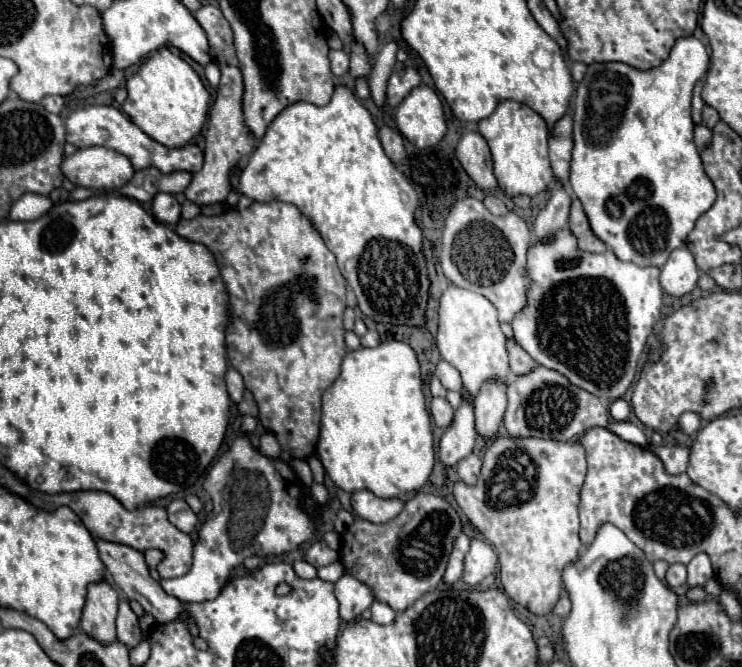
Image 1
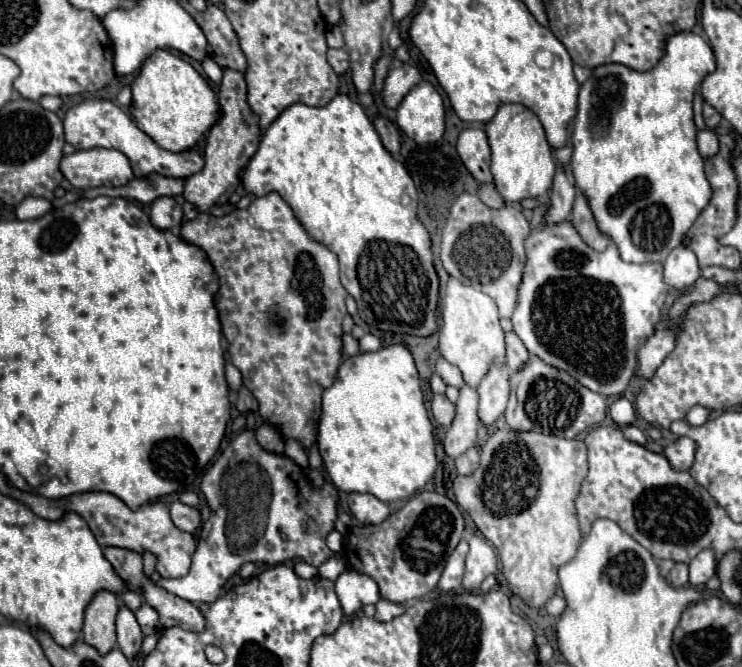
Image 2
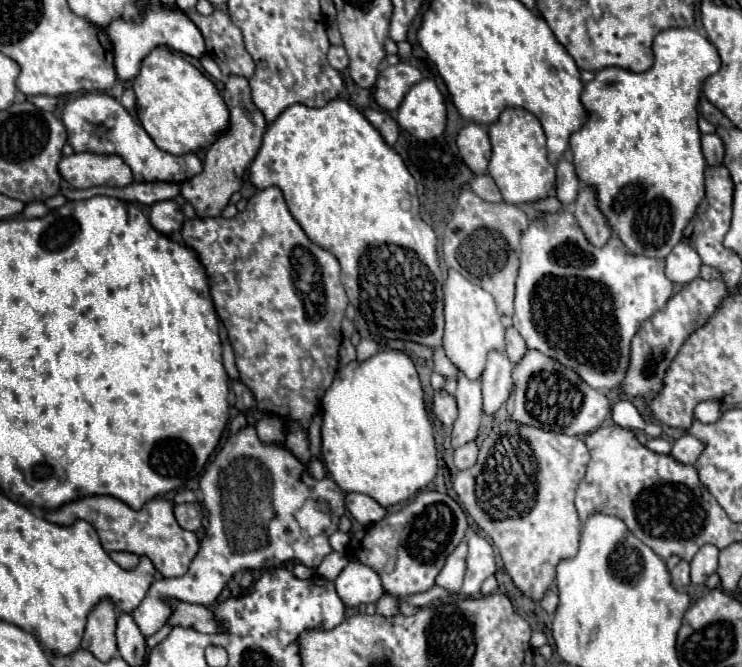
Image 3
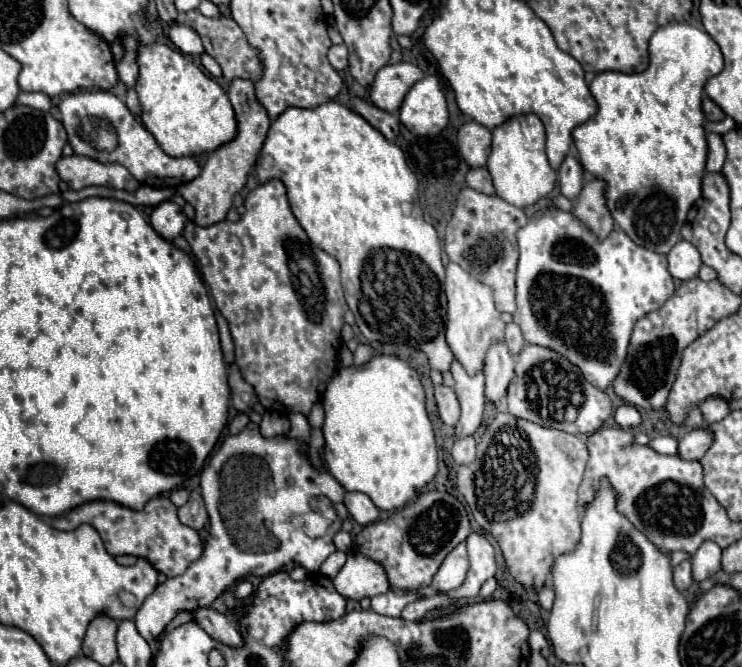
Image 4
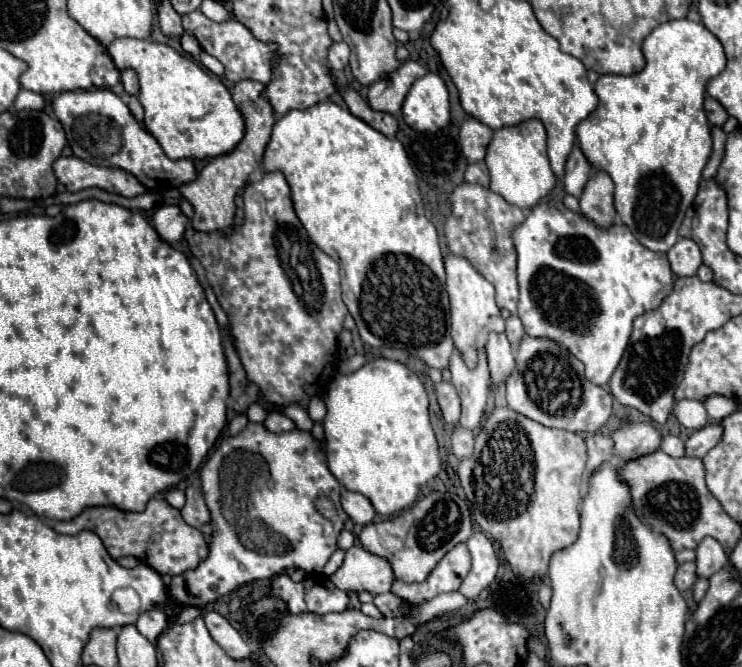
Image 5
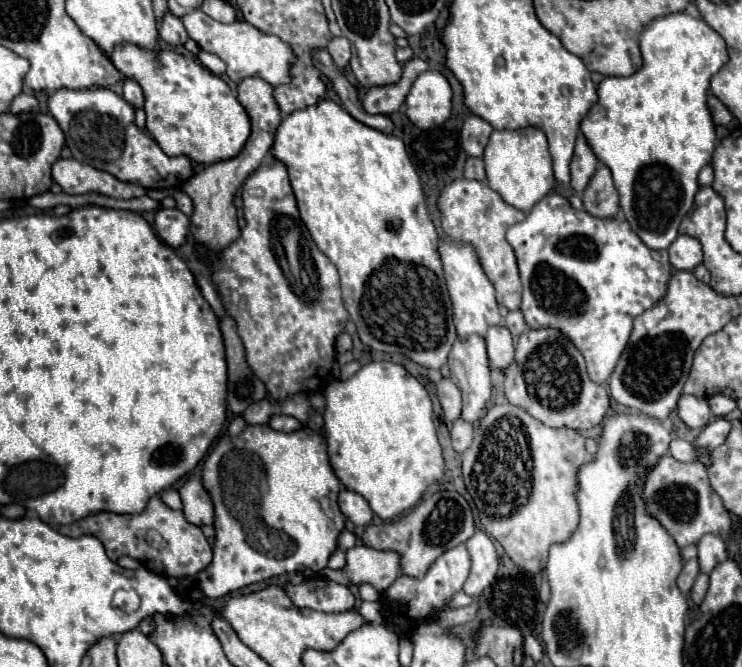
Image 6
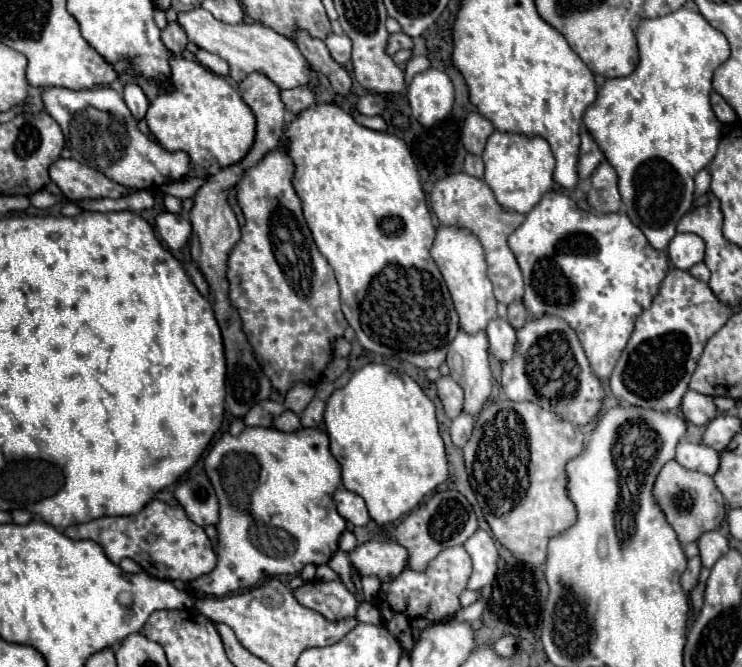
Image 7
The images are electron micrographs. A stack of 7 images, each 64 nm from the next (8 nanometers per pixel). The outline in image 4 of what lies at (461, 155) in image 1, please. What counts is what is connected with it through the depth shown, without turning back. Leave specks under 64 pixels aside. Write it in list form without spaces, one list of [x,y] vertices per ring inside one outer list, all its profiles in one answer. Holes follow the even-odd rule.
[[[470,120],[458,130],[458,150],[470,168],[486,166],[492,134],[486,126]]]

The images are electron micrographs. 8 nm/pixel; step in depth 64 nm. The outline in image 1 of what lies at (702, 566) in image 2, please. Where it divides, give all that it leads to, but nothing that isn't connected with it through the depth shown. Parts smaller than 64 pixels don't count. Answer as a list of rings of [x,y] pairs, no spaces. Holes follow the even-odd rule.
[[[698,554],[690,560],[690,564],[688,564],[688,582],[686,582],[690,588],[704,586],[712,576],[714,576],[714,570],[712,570],[708,554]]]

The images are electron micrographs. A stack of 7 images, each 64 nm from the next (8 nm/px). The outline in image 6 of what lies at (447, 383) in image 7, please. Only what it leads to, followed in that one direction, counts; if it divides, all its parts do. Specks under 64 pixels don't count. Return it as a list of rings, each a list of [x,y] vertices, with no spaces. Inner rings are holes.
[[[442,378],[436,384],[436,392],[438,392],[438,400],[442,404],[446,422],[458,420],[460,412],[462,412],[462,400],[460,400],[460,390],[456,388],[456,384],[450,378]]]

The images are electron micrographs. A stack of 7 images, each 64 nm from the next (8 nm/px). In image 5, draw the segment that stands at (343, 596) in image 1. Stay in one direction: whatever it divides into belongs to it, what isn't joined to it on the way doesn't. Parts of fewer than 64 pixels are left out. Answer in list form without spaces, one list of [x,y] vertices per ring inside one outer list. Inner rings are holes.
[[[352,546],[346,550],[344,564],[330,576],[330,580],[344,592],[366,590],[376,596],[390,590],[394,574],[388,560],[366,552],[362,546]]]

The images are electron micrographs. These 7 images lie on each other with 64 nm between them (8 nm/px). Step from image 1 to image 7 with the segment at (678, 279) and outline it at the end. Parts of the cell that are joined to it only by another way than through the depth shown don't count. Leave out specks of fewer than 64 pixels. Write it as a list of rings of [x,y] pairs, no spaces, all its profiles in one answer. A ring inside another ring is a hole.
[[[676,234],[668,246],[668,256],[676,268],[688,270],[704,260],[704,240],[696,234]]]

